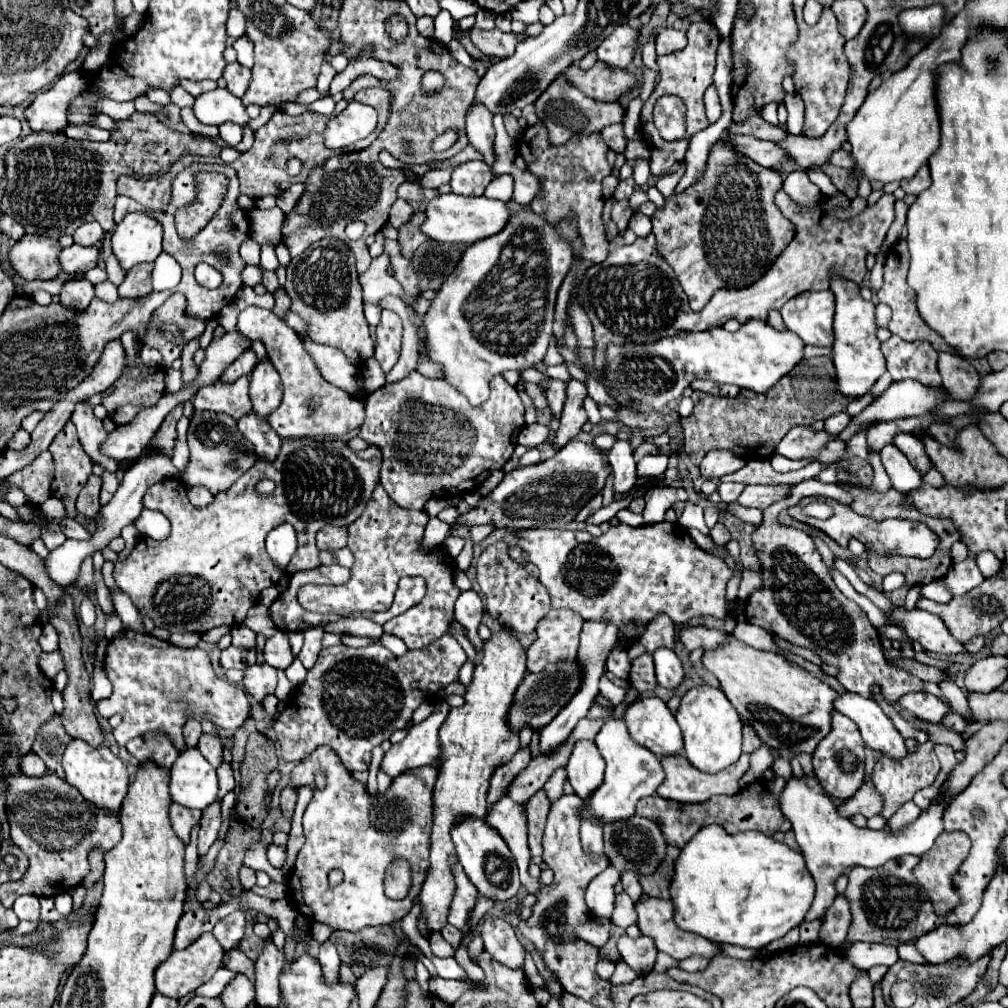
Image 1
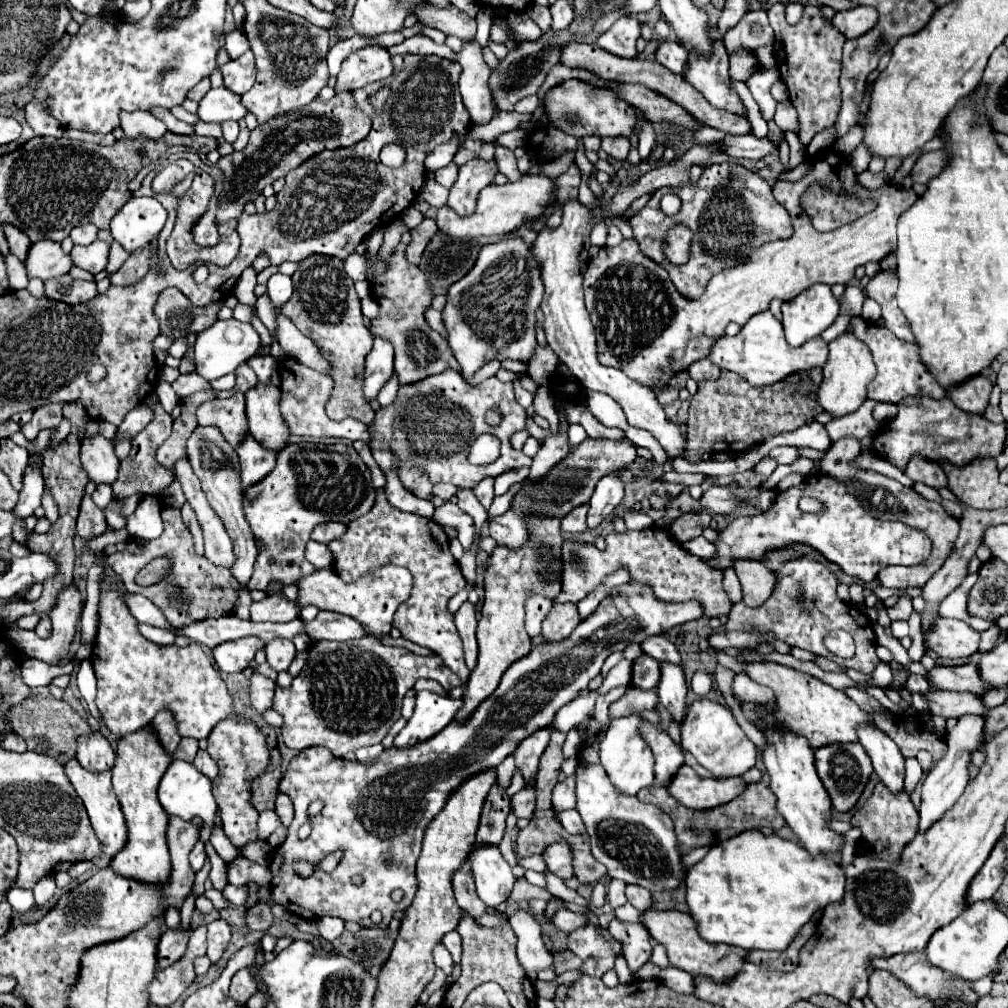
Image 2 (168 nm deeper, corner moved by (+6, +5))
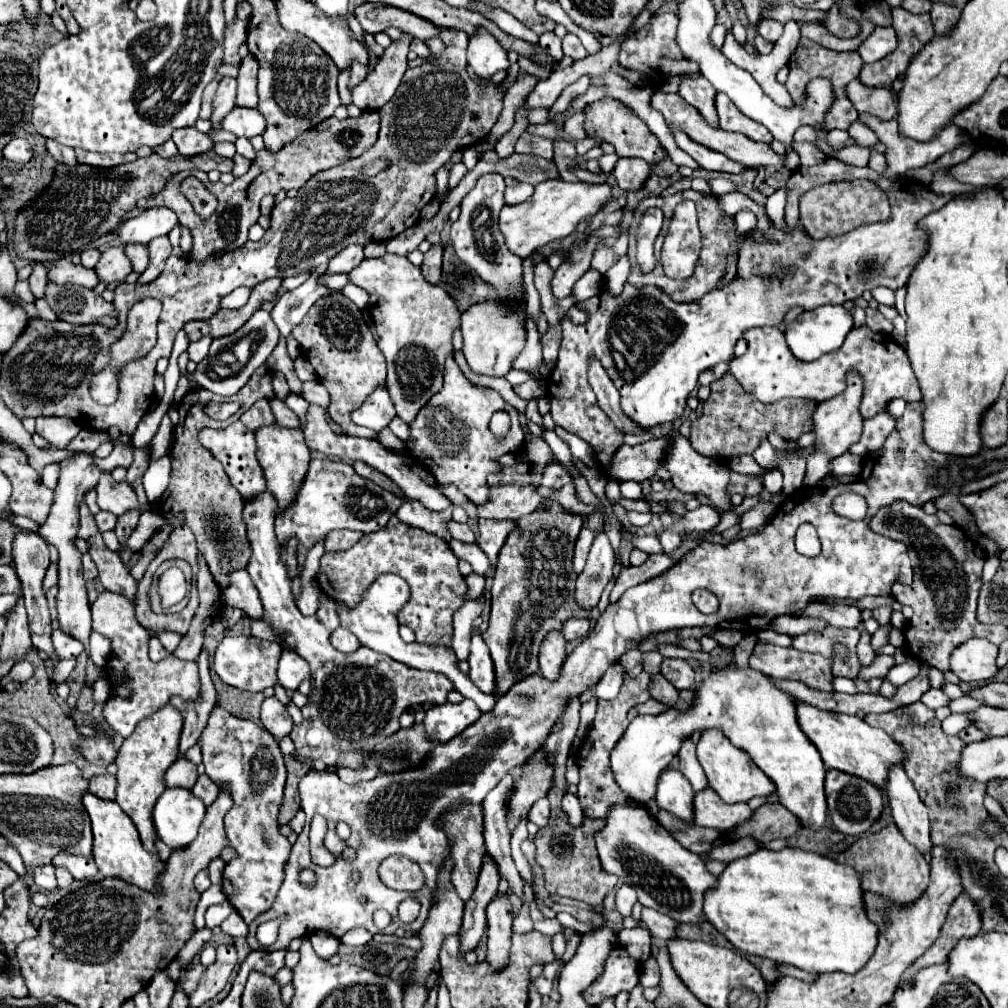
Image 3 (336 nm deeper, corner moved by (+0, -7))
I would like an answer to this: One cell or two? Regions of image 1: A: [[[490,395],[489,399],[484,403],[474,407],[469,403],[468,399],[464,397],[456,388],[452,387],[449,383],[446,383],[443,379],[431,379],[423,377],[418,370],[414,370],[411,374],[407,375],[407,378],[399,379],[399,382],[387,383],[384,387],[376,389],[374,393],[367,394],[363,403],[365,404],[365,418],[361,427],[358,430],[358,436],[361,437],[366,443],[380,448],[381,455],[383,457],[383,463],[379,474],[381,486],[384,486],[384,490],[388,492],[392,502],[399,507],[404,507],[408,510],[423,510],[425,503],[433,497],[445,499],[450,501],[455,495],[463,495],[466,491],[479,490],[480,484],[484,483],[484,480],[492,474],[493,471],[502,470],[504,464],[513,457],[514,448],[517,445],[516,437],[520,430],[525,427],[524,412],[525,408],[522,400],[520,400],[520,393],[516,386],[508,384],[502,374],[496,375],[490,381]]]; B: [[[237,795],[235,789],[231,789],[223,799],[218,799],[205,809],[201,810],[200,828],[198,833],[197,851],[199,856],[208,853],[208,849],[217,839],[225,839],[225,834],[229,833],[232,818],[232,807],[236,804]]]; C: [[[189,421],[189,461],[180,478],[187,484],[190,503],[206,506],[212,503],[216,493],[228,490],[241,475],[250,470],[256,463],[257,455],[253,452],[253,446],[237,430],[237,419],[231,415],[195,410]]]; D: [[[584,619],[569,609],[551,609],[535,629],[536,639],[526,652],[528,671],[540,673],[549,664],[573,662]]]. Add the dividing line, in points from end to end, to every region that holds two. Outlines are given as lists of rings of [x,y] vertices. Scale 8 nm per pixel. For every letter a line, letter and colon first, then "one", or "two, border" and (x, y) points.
A: one
B: two, border (223, 799), (219, 809), (221, 823), (217, 831), (218, 838)
C: two, border (187, 486), (202, 485), (214, 494)
D: one

